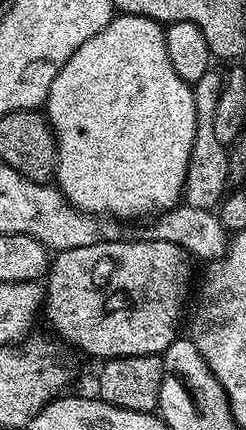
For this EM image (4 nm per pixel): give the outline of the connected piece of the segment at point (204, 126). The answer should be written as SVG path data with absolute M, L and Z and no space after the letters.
M213 67L192 85L194 95L194 111L196 112L196 130L194 131L194 147L190 147L190 163L186 163L186 179L184 180L183 204L190 207L202 207L215 210L229 192L227 179L227 148L218 143L214 136L214 103L220 94L222 73Z

